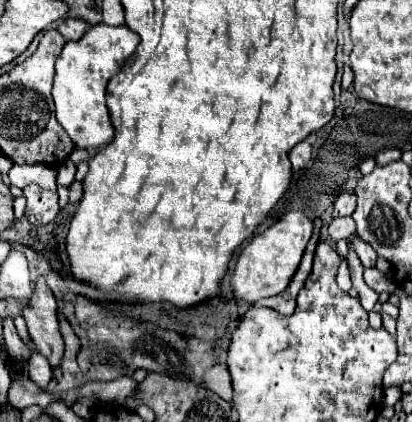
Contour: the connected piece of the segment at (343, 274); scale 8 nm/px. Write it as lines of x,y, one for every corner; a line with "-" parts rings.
343,259
341,265
339,265
337,285
339,285
343,291
349,291
349,289
351,289
351,279
349,279
349,269
347,269
347,261
345,261
345,259

